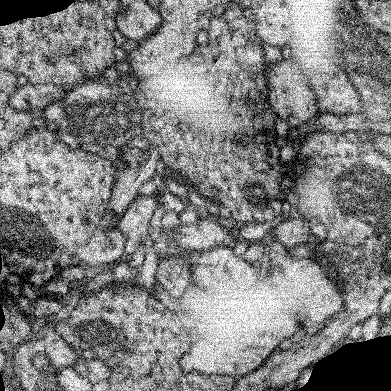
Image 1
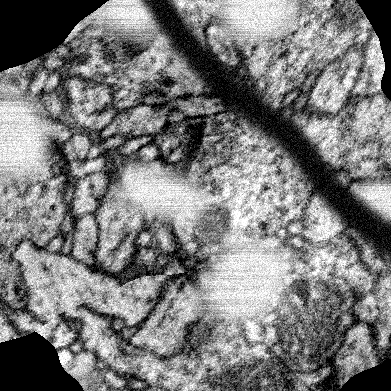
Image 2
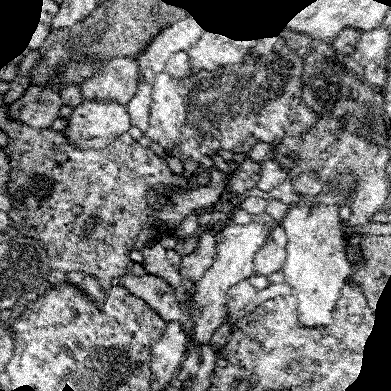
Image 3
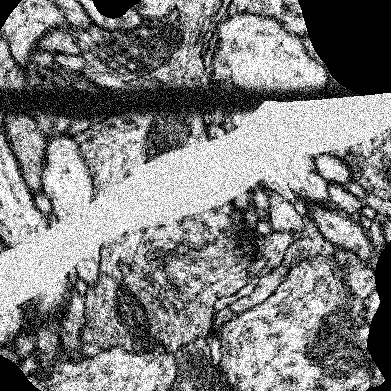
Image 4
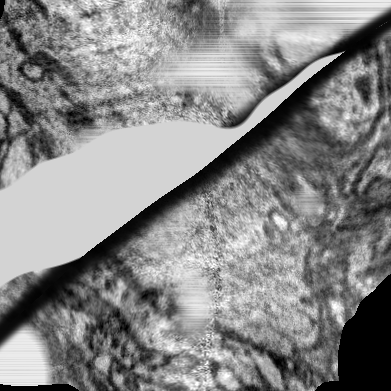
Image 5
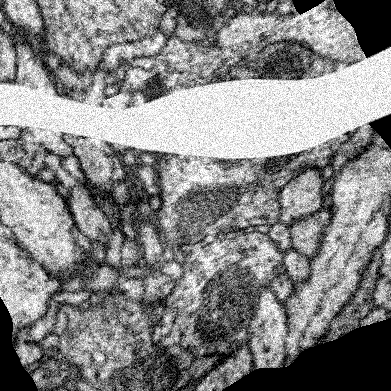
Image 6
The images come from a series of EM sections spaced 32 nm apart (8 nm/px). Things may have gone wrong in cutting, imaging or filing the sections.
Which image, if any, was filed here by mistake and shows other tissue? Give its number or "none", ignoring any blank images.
5

